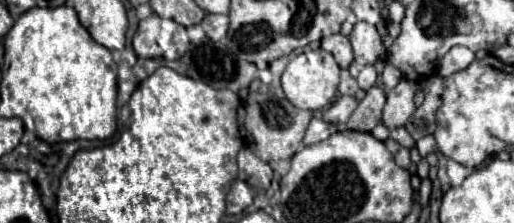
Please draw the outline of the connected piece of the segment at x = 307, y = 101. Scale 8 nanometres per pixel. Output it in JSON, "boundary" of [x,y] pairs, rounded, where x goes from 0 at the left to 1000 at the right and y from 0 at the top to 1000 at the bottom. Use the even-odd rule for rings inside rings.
{"boundary":[[[603,220],[603,229],[576,247],[560,283],[560,300],[549,336],[549,399],[560,435],[560,453],[568,471],[576,471],[580,489],[603,489],[603,498],[630,489],[638,471],[638,453],[654,426],[658,372],[661,372],[661,300],[650,274],[646,238],[634,238],[630,220]]]}

